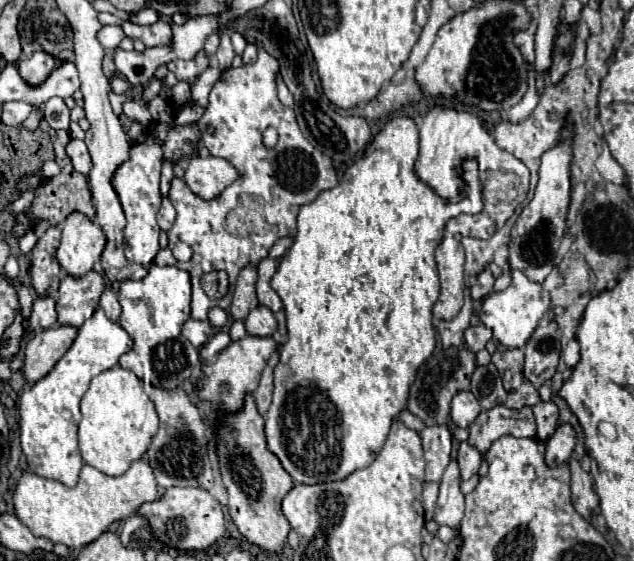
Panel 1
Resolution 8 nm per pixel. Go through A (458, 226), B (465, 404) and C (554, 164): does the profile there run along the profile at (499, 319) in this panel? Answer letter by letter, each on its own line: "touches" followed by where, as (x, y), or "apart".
A: apart
B: apart
C: touches (526, 276)

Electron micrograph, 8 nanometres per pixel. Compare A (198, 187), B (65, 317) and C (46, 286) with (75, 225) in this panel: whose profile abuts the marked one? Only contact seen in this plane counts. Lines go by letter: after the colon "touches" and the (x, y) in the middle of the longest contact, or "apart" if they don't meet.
A: apart
B: touches (78, 276)
C: touches (56, 250)

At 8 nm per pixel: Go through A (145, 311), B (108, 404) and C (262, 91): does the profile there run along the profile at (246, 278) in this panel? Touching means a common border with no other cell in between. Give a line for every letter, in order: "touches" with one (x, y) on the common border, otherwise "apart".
A: apart
B: apart
C: touches (235, 283)

